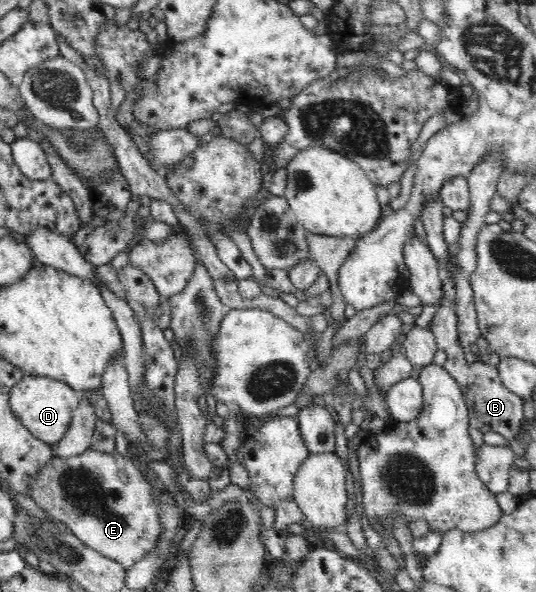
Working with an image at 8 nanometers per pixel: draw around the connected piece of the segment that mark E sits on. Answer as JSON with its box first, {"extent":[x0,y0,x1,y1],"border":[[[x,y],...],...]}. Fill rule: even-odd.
{"extent":[32,446,168,568],"border":[[[91,446],[83,452],[83,454],[78,454],[68,458],[64,462],[52,461],[45,468],[44,473],[41,477],[36,478],[36,489],[32,492],[34,494],[34,500],[39,507],[42,507],[48,515],[53,516],[53,518],[58,519],[60,522],[64,523],[69,529],[72,530],[73,534],[82,541],[88,547],[94,548],[97,552],[103,554],[105,557],[115,560],[119,563],[123,563],[128,568],[131,568],[133,564],[139,563],[151,550],[151,548],[158,546],[160,540],[164,537],[164,534],[168,532],[168,527],[164,525],[164,515],[163,508],[164,502],[162,502],[161,491],[157,489],[150,479],[143,473],[137,464],[133,462],[133,459],[123,456],[121,452],[114,450],[113,452],[101,452],[101,450],[93,450]],[[123,468],[128,475],[128,482],[122,482],[119,479],[119,469]]]}

